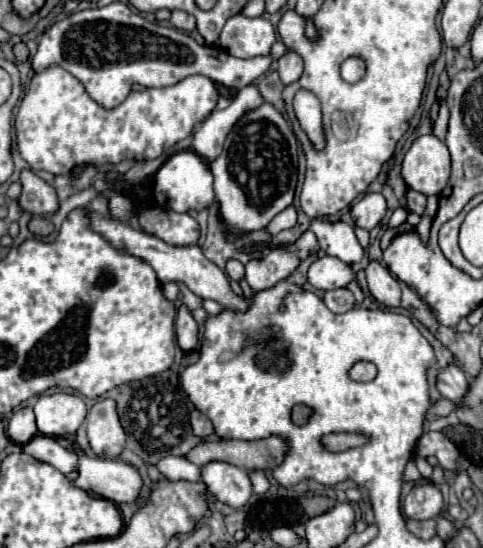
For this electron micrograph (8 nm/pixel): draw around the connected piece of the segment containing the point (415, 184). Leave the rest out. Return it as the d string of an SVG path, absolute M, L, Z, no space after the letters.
M433 134L419 136L403 158L401 178L407 188L425 196L441 194L451 174L451 156L447 146Z

